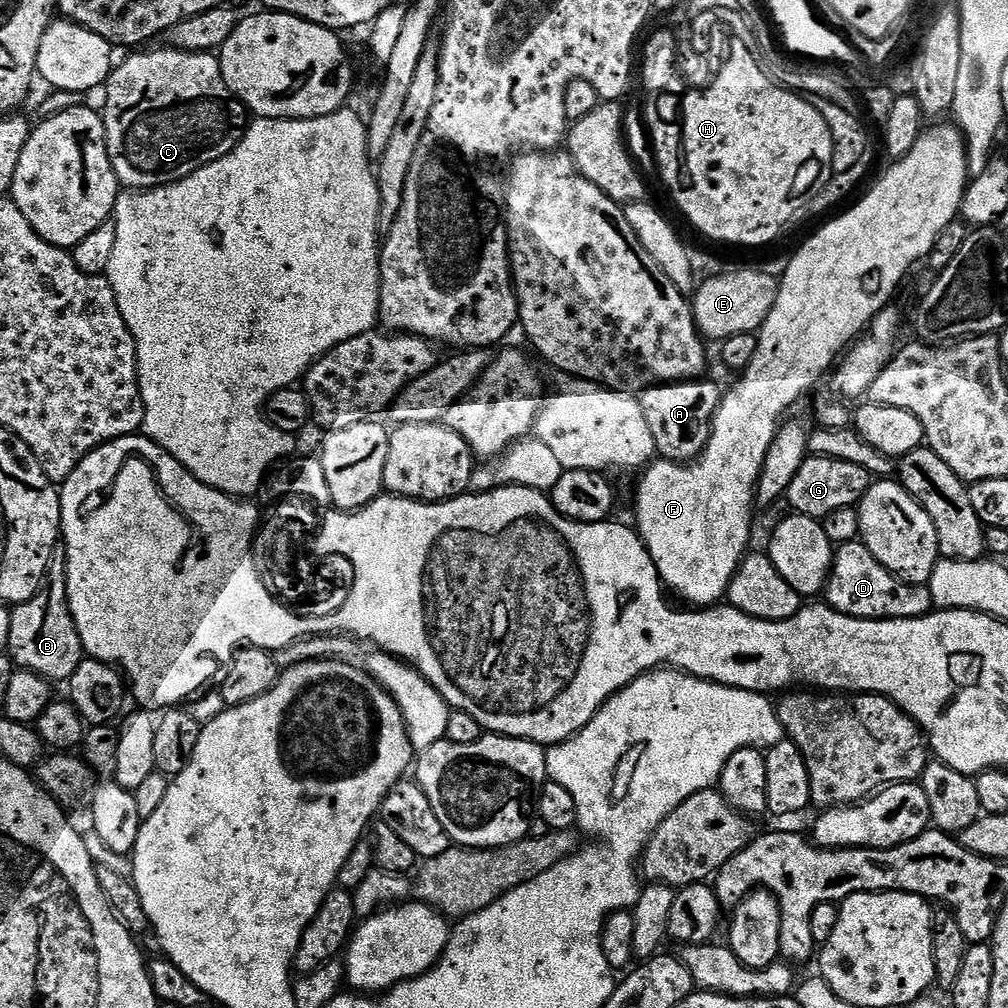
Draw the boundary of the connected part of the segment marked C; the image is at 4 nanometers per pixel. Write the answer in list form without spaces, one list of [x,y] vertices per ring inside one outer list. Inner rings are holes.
[[[171,46],[156,48],[153,52],[144,51],[148,50],[140,50],[135,54],[125,55],[128,57],[126,57],[121,64],[119,61],[119,63],[113,67],[106,81],[108,93],[104,96],[104,108],[102,107],[104,133],[106,134],[106,142],[108,143],[108,153],[110,154],[112,169],[114,170],[117,180],[128,190],[161,188],[162,186],[173,184],[182,178],[186,178],[190,174],[194,174],[202,166],[206,166],[210,162],[218,162],[226,154],[233,152],[236,148],[236,144],[244,137],[246,131],[246,119],[244,120],[244,116],[246,117],[246,109],[226,86],[226,82],[222,78],[219,59],[217,59],[213,53],[184,52],[181,48],[173,48]]]

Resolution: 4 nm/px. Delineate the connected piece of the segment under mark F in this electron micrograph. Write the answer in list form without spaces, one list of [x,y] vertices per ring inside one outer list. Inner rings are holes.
[[[936,122],[936,124],[931,128],[931,126],[925,127],[923,131],[920,133],[920,137],[916,142],[914,142],[914,146],[910,151],[904,156],[899,157],[895,162],[892,162],[892,165],[889,166],[888,169],[884,172],[884,177],[881,178],[880,181],[877,182],[876,185],[873,186],[872,189],[869,190],[868,193],[865,194],[864,197],[861,198],[860,201],[857,202],[856,205],[853,206],[852,209],[849,210],[845,216],[840,216],[837,220],[832,220],[829,222],[825,228],[820,228],[816,233],[813,234],[812,237],[809,238],[808,241],[805,242],[804,245],[801,246],[800,249],[797,250],[796,253],[792,256],[792,261],[788,264],[788,269],[784,272],[784,277],[781,275],[778,280],[778,287],[776,289],[776,301],[774,302],[774,306],[770,310],[770,314],[766,318],[766,322],[759,330],[759,338],[758,342],[758,354],[754,354],[754,362],[750,362],[750,366],[742,375],[739,377],[740,380],[736,385],[733,386],[732,389],[725,391],[723,393],[722,399],[720,401],[720,405],[718,406],[718,410],[716,411],[716,416],[712,419],[712,433],[710,434],[710,438],[708,439],[708,444],[704,448],[704,451],[700,453],[698,459],[695,462],[677,462],[675,460],[666,460],[663,458],[656,458],[651,461],[643,469],[642,474],[644,477],[640,480],[640,485],[636,488],[636,524],[634,523],[635,531],[638,533],[641,541],[648,548],[648,553],[650,554],[650,558],[654,562],[654,566],[656,567],[656,574],[660,577],[663,587],[667,589],[669,593],[677,592],[678,595],[681,596],[684,600],[689,600],[689,605],[692,606],[716,606],[721,603],[727,597],[728,587],[730,586],[730,582],[734,578],[734,574],[738,570],[738,566],[744,561],[744,557],[746,553],[749,551],[750,545],[748,545],[748,539],[752,536],[752,500],[754,504],[754,499],[758,494],[758,485],[760,483],[760,471],[764,469],[764,459],[766,458],[766,454],[770,450],[770,442],[774,442],[774,438],[776,437],[777,432],[780,431],[782,427],[782,421],[785,419],[784,411],[787,408],[792,408],[796,403],[799,402],[800,399],[803,398],[804,395],[807,394],[808,391],[811,390],[812,387],[815,386],[816,383],[819,382],[820,379],[827,377],[829,375],[830,369],[837,363],[838,357],[867,329],[868,325],[871,324],[873,318],[875,318],[880,311],[886,307],[889,307],[893,303],[892,295],[896,292],[896,287],[899,286],[900,283],[904,280],[904,275],[907,274],[908,271],[911,270],[912,267],[915,266],[916,263],[927,261],[928,255],[930,254],[930,250],[934,250],[934,242],[938,238],[938,234],[942,234],[942,230],[946,230],[946,226],[950,226],[950,222],[954,222],[960,216],[960,203],[963,200],[963,194],[968,188],[968,183],[970,181],[970,177],[968,174],[968,149],[964,147],[964,134],[960,131],[959,127],[955,123],[949,122],[949,124],[944,124],[948,122]]]

